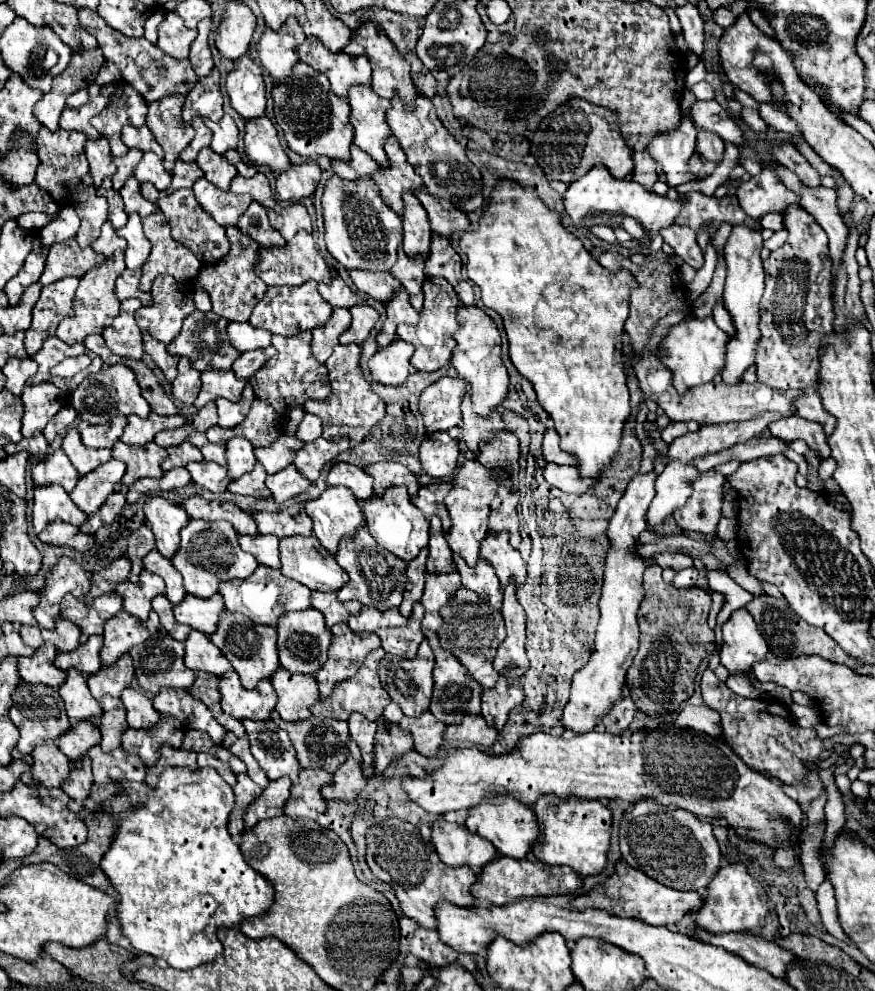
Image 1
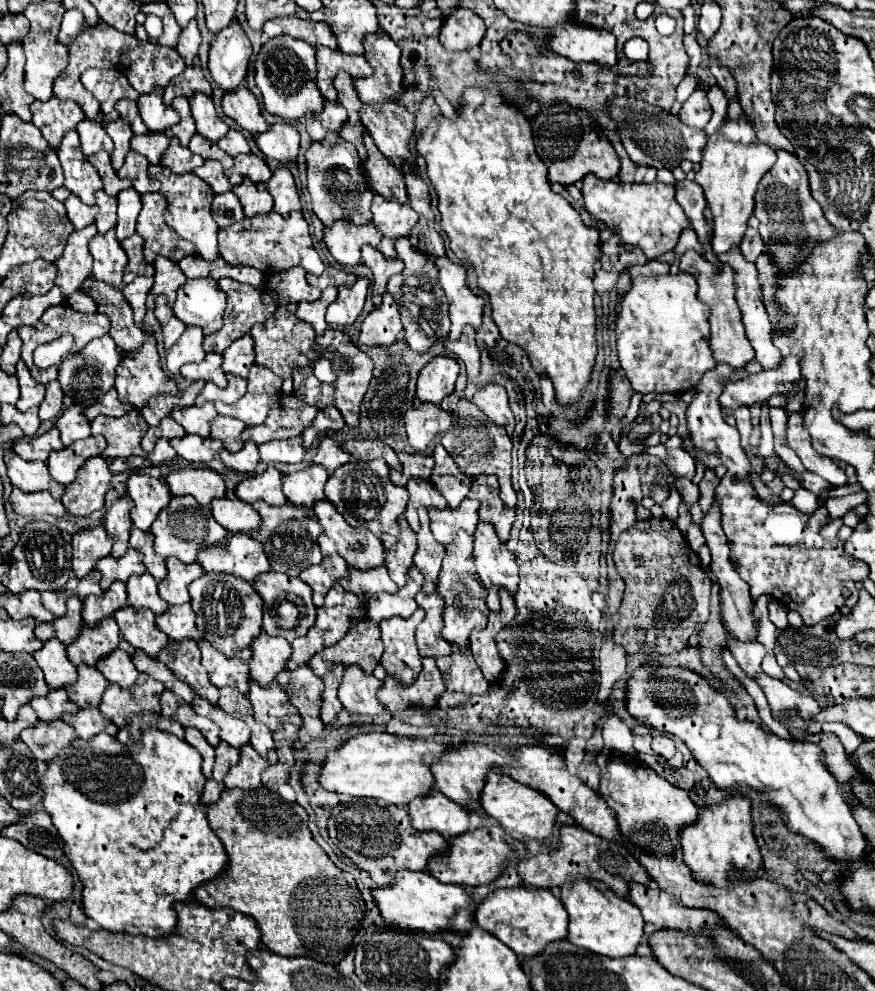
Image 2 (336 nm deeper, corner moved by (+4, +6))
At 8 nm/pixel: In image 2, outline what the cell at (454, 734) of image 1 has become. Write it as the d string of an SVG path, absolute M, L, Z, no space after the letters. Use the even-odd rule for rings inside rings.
M453 649L453 655L437 659L437 665L443 669L445 677L445 695L439 699L441 709L467 703L473 695L489 693L489 685L469 651L459 653L459 649Z

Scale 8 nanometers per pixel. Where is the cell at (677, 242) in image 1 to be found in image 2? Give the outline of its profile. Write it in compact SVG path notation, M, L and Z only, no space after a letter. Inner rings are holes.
M689 249L681 255L681 265L679 265L681 273L689 273L695 275L697 283L699 283L699 301L709 305L709 325L711 325L711 335L709 335L709 343L711 343L711 351L715 361L727 361L731 367L741 369L745 367L747 361L751 361L755 357L755 351L747 339L745 333L745 325L743 325L743 313L737 305L737 285L735 285L735 271L731 267L725 265L725 269L715 269L711 263L707 263L697 251Z

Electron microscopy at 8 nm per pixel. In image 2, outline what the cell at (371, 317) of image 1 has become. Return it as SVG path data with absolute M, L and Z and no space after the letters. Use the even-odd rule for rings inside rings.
M359 277L351 289L339 289L339 297L327 309L327 323L333 327L353 325L363 311L365 297L369 291L369 281Z

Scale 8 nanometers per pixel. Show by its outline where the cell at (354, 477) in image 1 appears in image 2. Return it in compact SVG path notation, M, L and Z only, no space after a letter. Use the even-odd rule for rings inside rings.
M325 437L317 449L317 455L313 459L315 465L321 465L323 469L327 469L329 473L333 473L335 469L339 469L341 465L349 463L351 455L345 453L331 437Z

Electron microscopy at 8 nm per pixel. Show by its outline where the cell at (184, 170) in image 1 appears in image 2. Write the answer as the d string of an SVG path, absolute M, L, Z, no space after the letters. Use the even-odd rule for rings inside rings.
M171 139L169 149L163 155L161 165L167 167L167 169L171 169L177 175L183 175L183 173L191 173L193 169L197 169L199 165L203 165L203 159L199 155L193 155L187 147L181 147L179 141Z

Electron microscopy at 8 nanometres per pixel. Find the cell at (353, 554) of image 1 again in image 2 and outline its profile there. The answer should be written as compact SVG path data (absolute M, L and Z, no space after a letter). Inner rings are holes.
M327 499L317 501L313 511L315 511L319 523L325 529L321 533L321 537L319 537L319 547L321 547L323 557L339 555L339 557L343 557L347 561L347 565L351 565L353 569L359 569L359 571L371 571L375 567L385 565L385 549L383 549L383 543L381 543L379 537L375 537L371 531L363 531L363 529L355 529L355 527L347 525L343 515L337 513L335 505L331 505L331 501L327 501Z

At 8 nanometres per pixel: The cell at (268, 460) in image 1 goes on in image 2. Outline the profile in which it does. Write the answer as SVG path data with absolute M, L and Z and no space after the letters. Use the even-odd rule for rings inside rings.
M281 395L279 405L271 409L269 417L255 427L247 427L243 431L243 441L255 441L257 445L275 441L275 439L293 439L301 435L301 431L311 425L315 419L315 413L319 409L303 405L293 395Z

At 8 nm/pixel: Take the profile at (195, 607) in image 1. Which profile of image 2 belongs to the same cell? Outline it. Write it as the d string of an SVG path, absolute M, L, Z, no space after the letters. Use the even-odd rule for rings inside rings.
M177 557L167 559L167 577L159 583L159 595L169 605L183 605L189 603L189 591L187 585L203 575L203 569L199 563L195 565L183 565Z

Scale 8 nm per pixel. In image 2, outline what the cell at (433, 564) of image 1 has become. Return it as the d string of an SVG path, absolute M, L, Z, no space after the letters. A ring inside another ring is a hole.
M411 479L407 485L407 491L409 491L409 505L407 505L405 517L409 521L409 527L417 533L419 531L417 509L419 507L425 507L427 511L429 509L445 509L447 501L439 493L435 493L435 489L429 481L423 481L423 479Z

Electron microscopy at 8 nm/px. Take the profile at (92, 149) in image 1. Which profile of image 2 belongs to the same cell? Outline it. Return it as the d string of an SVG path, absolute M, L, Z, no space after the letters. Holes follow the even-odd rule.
M89 119L81 121L77 125L77 133L81 137L81 149L83 149L85 157L89 157L93 153L99 153L99 151L111 153L111 149L113 149L111 139L107 137L99 119L97 121L89 121Z

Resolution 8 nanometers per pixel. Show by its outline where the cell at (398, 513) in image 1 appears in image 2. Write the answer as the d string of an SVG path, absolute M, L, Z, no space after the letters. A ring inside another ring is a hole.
M351 459L343 469L331 473L325 485L327 499L337 507L337 511L345 517L351 527L367 529L377 537L389 533L399 535L399 517L405 513L409 493L403 487L397 487L389 479L389 467L385 461L359 461Z

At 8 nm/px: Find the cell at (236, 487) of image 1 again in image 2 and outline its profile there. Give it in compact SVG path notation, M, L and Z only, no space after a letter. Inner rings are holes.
M247 441L239 453L227 453L225 449L219 453L223 465L237 473L253 473L259 465L259 449L253 441Z

